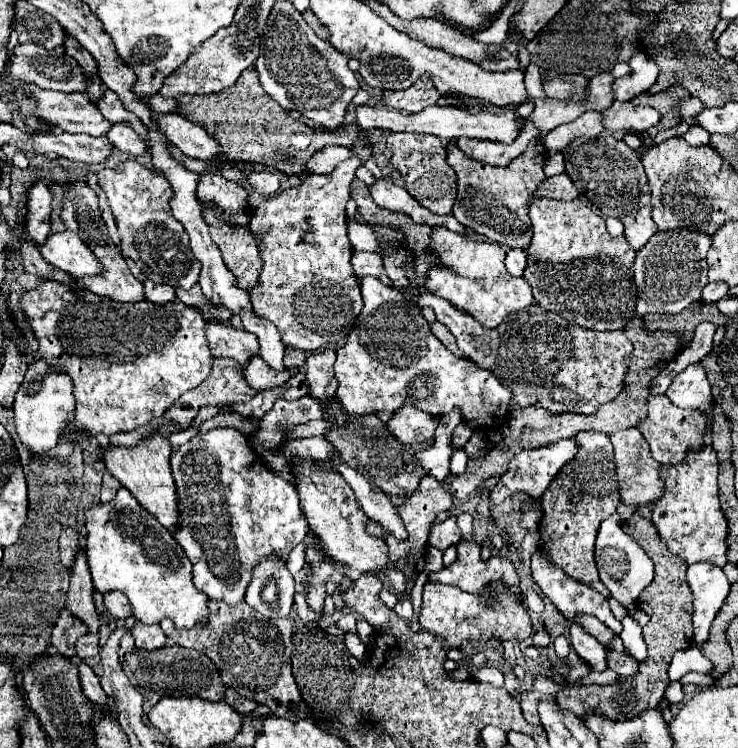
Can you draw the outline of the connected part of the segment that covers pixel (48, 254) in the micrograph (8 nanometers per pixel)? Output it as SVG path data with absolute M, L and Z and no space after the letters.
M70 230L48 234L40 252L48 264L72 276L92 276L100 272L96 256L92 256L88 246Z

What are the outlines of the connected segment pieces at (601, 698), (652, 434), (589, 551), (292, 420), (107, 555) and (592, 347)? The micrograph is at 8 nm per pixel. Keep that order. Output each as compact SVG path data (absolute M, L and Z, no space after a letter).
M632 514L624 524L624 532L628 532L652 558L656 576L652 584L640 594L638 608L650 614L650 622L642 628L644 630L644 642L648 646L648 660L640 662L640 672L630 678L620 678L618 684L612 686L580 686L580 688L562 688L556 696L558 708L574 712L578 718L584 718L586 714L602 714L610 720L630 720L640 716L646 710L652 710L664 696L664 688L668 684L668 666L672 656L678 650L686 650L692 646L692 592L686 582L686 566L680 562L674 554L668 552L664 542L658 536L656 526L652 520L644 520L638 514Z
M666 394L648 396L648 416L638 422L640 432L652 448L652 456L664 466L678 466L690 452L700 452L704 448L706 416L696 414L696 410L682 410L674 406Z
M580 432L576 436L578 454L564 470L556 474L550 488L542 496L542 522L540 522L540 550L548 554L550 562L562 568L570 578L600 590L608 598L606 586L598 578L594 562L594 542L604 518L616 512L620 504L620 492L616 482L614 446L606 434Z
M305 395L296 402L276 400L272 410L262 418L262 426L258 430L258 438L268 442L268 446L276 446L276 442L284 440L284 430L292 424L302 424L308 420L324 418L320 402Z
M120 488L112 502L86 510L86 528L88 538L84 548L96 590L102 594L120 590L126 594L134 618L144 624L160 624L164 618L170 618L176 630L190 630L204 624L208 618L208 598L192 584L190 558L126 488Z
M422 294L416 304L430 306L436 320L442 322L456 338L458 348L466 358L478 366L492 370L500 382L512 390L512 408L542 406L552 414L576 412L596 414L596 410L614 400L624 388L626 360L632 344L626 340L624 330L618 332L592 332L572 322L566 322L556 312L532 304L522 312L510 314L492 330L482 328L472 316L452 310L452 304L432 294Z

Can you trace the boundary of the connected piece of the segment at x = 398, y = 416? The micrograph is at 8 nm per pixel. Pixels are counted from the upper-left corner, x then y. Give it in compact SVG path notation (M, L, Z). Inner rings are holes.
M402 406L386 422L388 432L406 444L414 444L414 442L432 438L436 426L438 426L436 418L432 418L430 414L426 414L422 410L416 410L414 406Z

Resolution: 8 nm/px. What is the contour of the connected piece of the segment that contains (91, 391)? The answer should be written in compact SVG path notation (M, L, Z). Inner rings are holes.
M44 280L38 288L20 296L20 306L38 342L38 354L56 372L68 374L74 384L76 410L74 420L68 422L66 434L88 436L112 436L118 432L130 432L152 420L160 420L164 412L188 390L204 382L212 368L212 356L208 350L204 316L182 304L180 300L168 304L140 302L116 302L92 294L90 290L72 290L66 282Z

